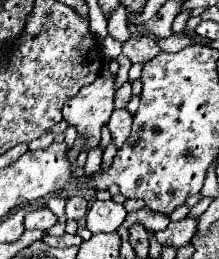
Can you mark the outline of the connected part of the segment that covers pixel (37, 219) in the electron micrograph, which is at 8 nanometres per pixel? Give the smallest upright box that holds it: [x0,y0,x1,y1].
[25,207,59,229]

